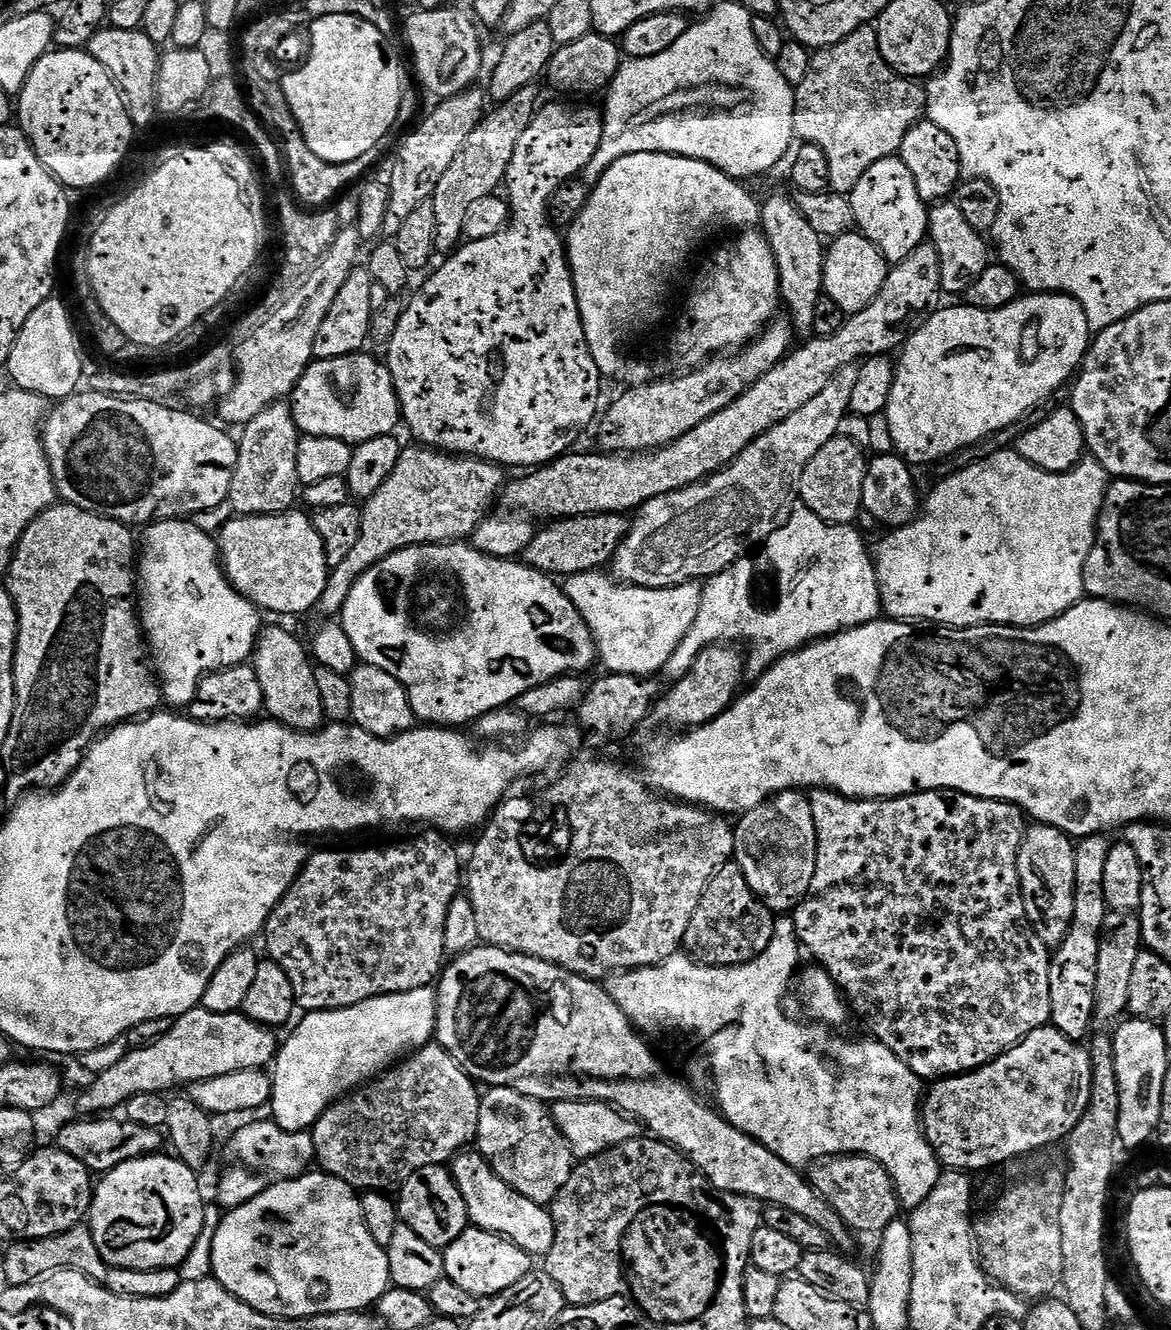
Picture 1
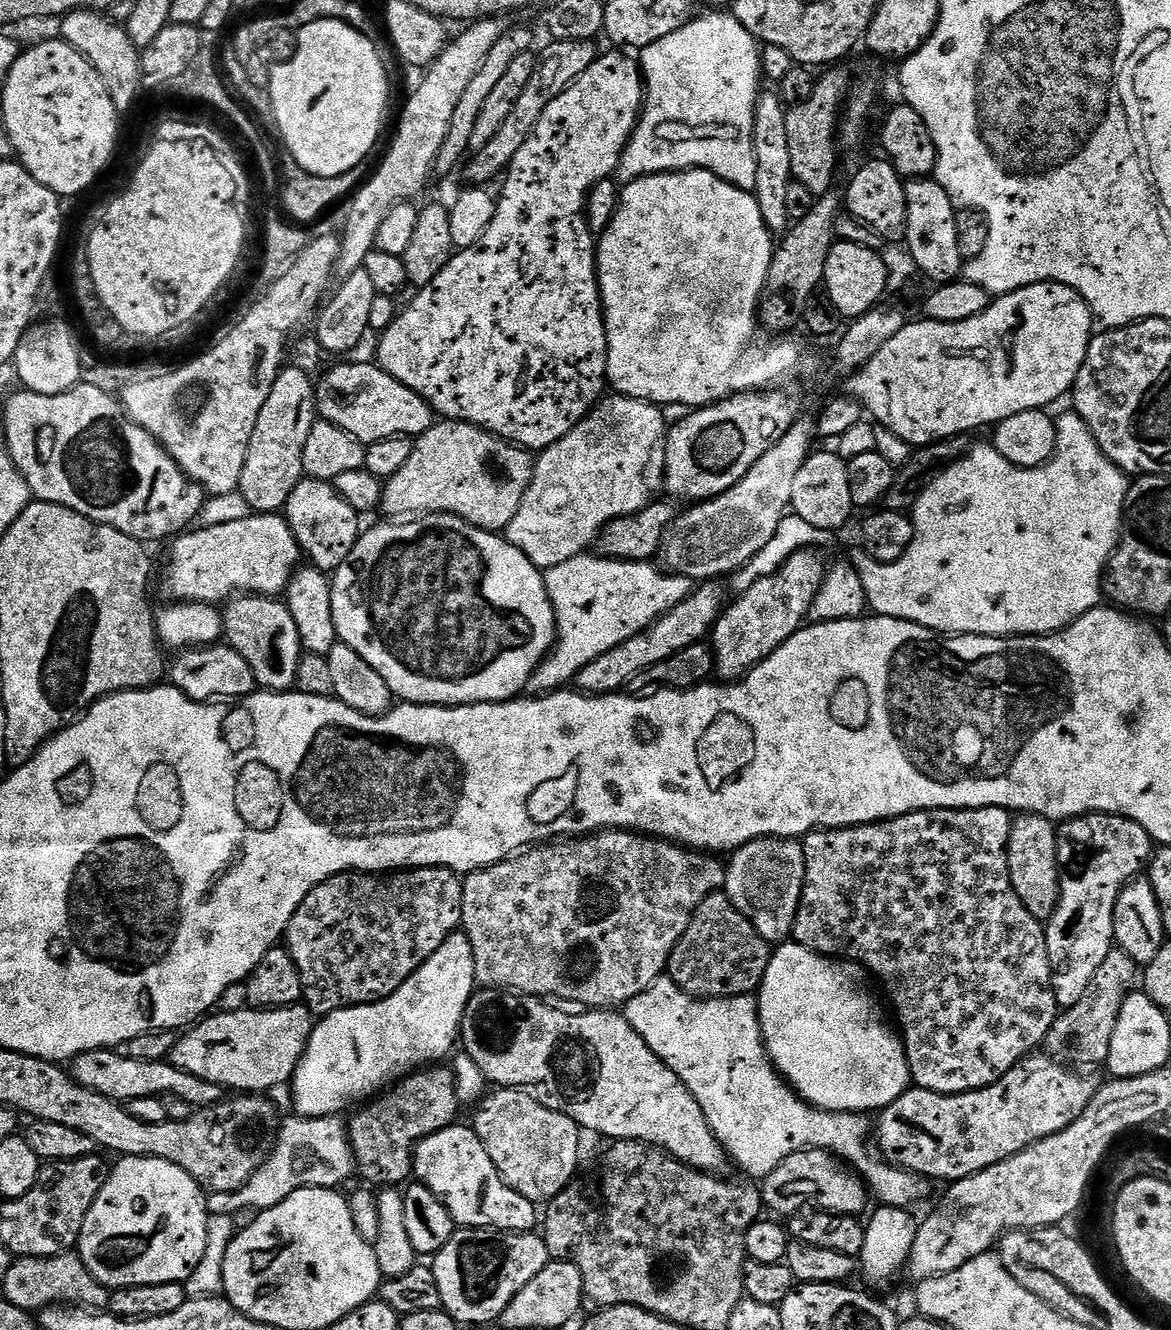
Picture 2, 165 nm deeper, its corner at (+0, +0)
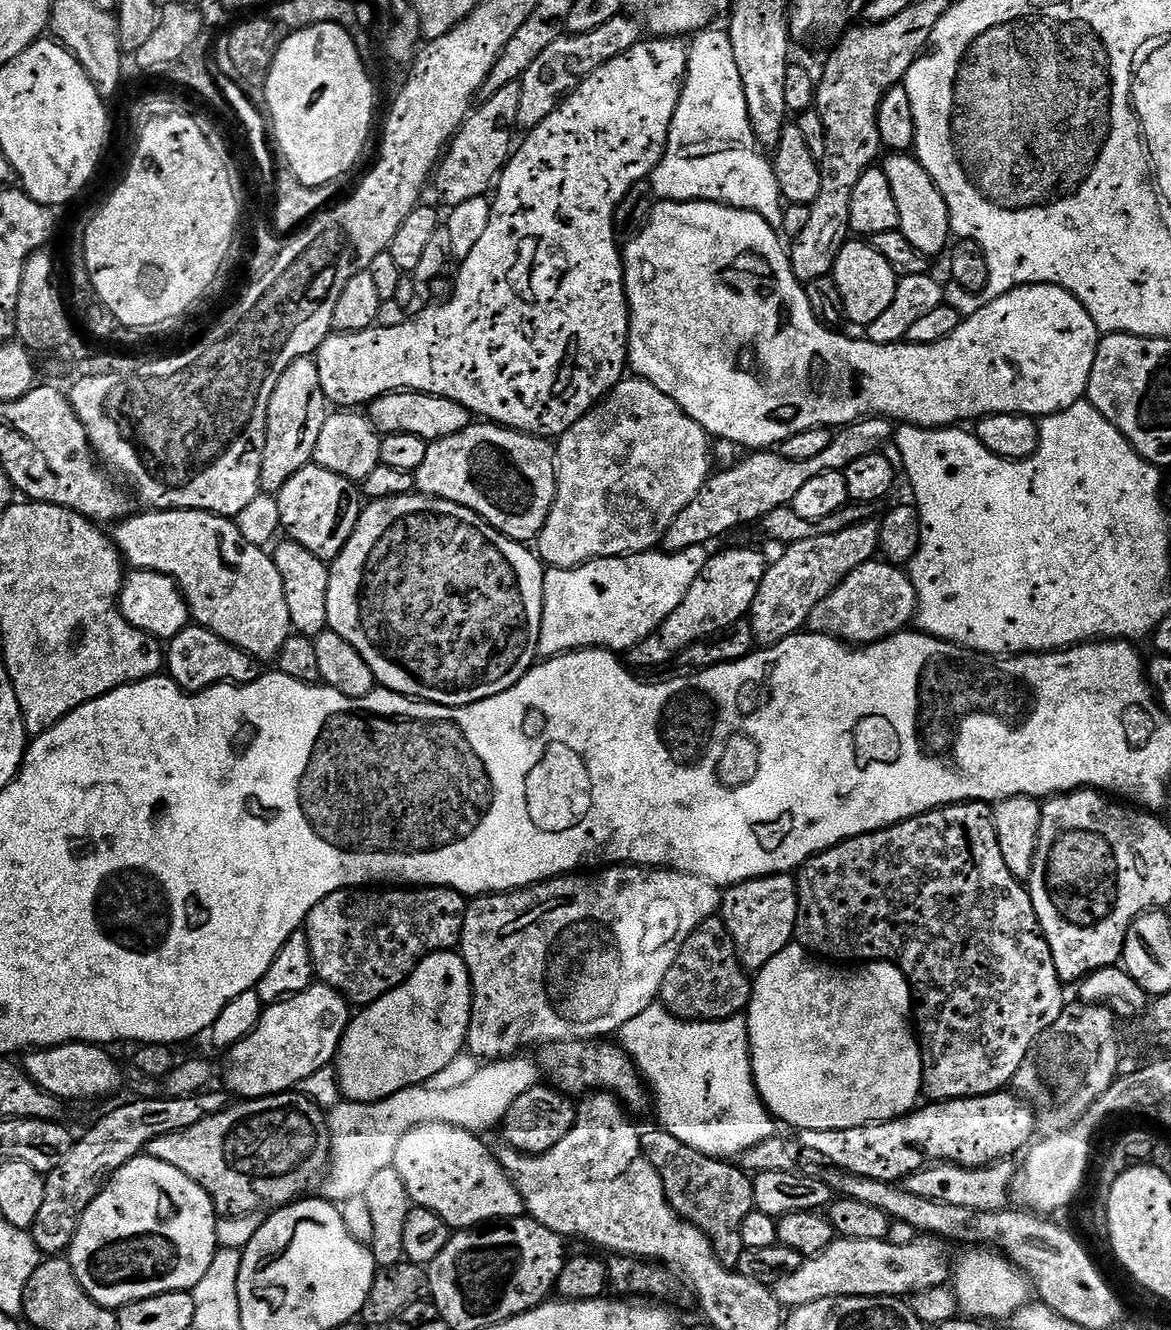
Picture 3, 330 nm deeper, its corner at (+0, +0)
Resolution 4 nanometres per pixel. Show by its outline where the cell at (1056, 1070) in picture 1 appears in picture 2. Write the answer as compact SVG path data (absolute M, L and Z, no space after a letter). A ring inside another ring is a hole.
M1033 1054L1025 1056L1001 1080L976 1092L947 1096L925 1088L909 1087L889 1108L879 1113L880 1125L874 1128L874 1140L880 1143L879 1155L892 1167L914 1172L932 1182L955 1182L978 1174L1024 1151L1031 1144L1066 1130L1086 1111L1098 1095L1098 1088L1094 1081L1083 1080L1075 1074L1080 1075L1047 1054Z

